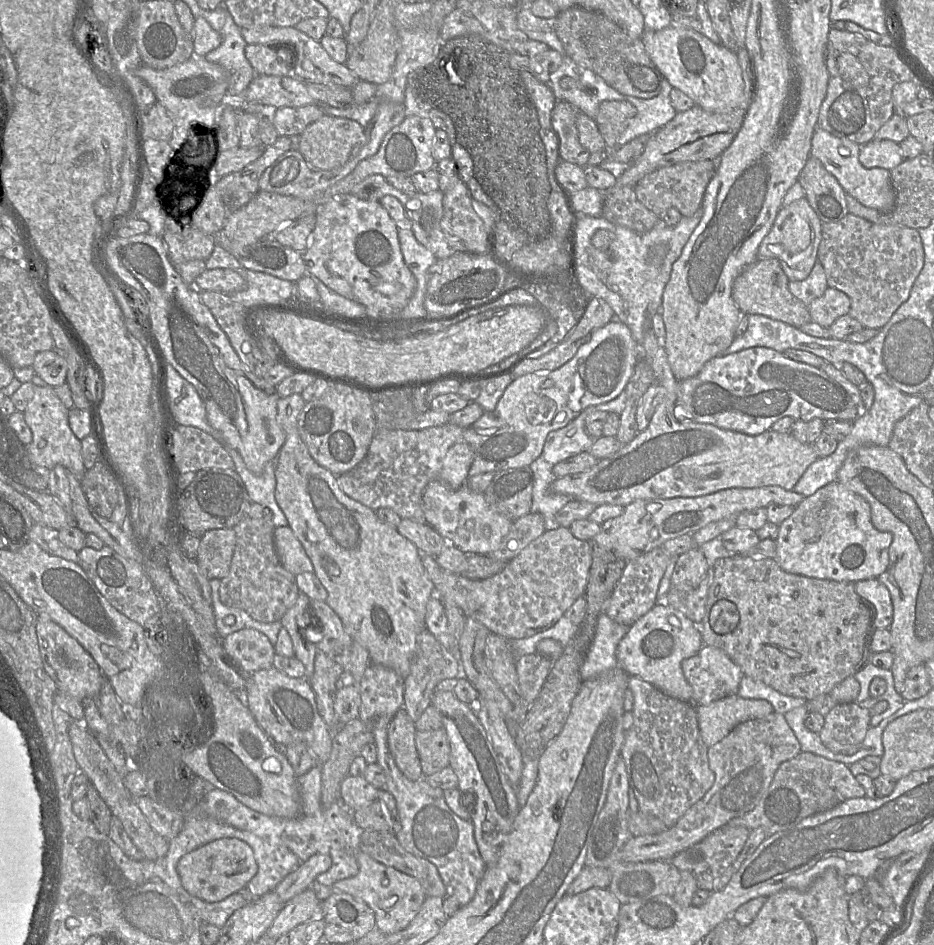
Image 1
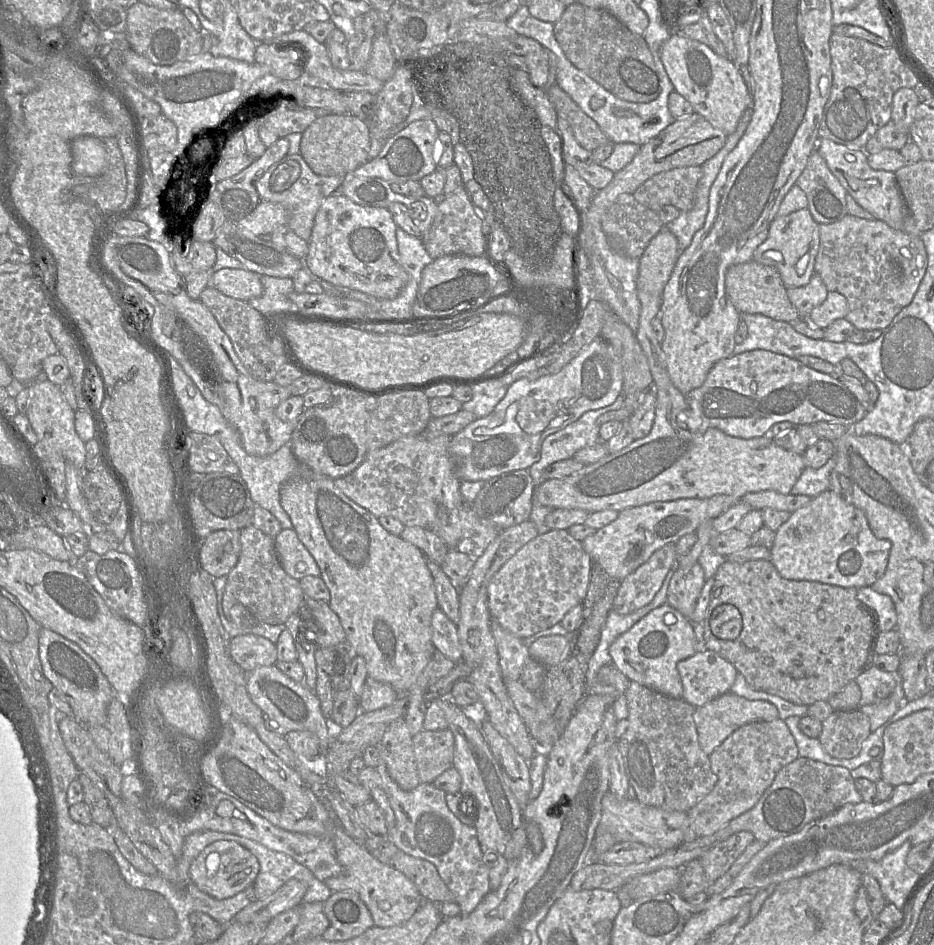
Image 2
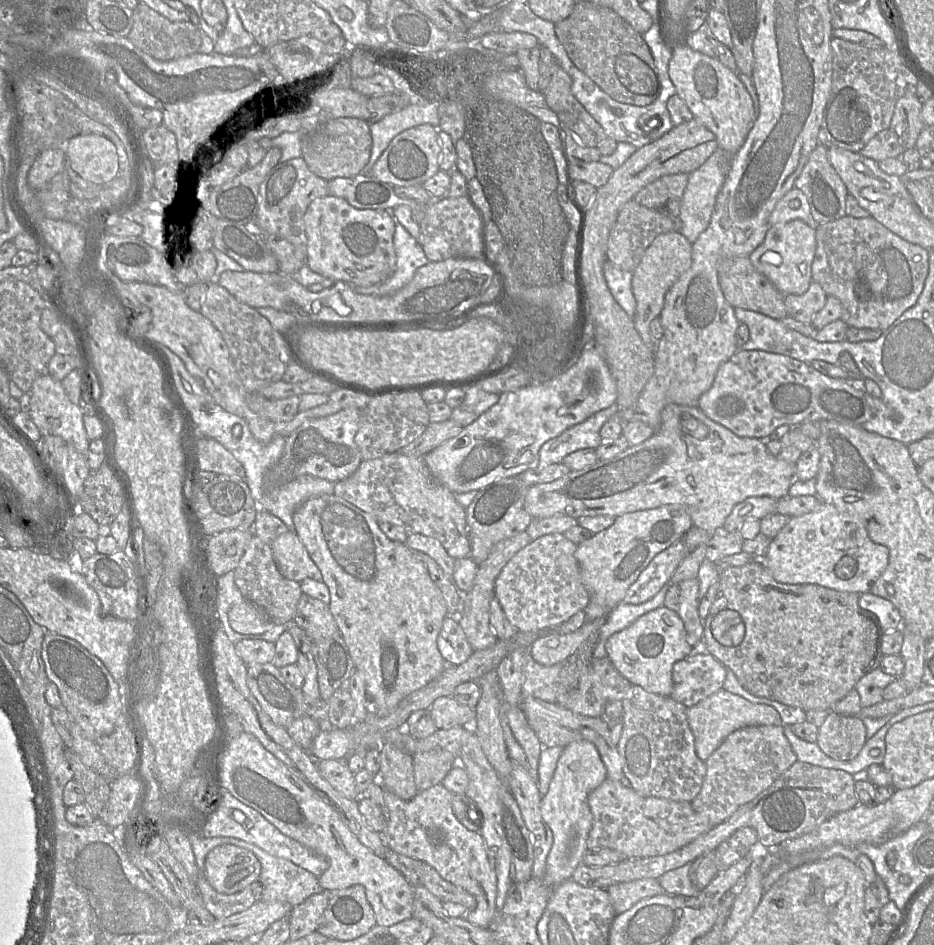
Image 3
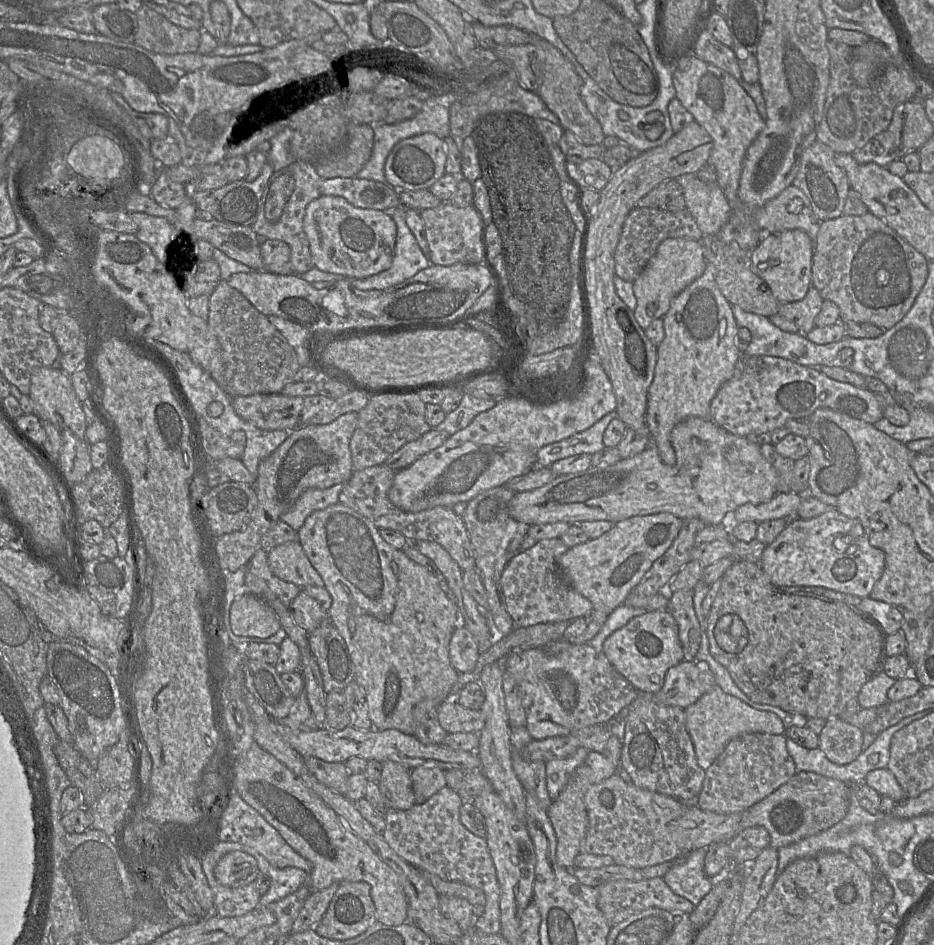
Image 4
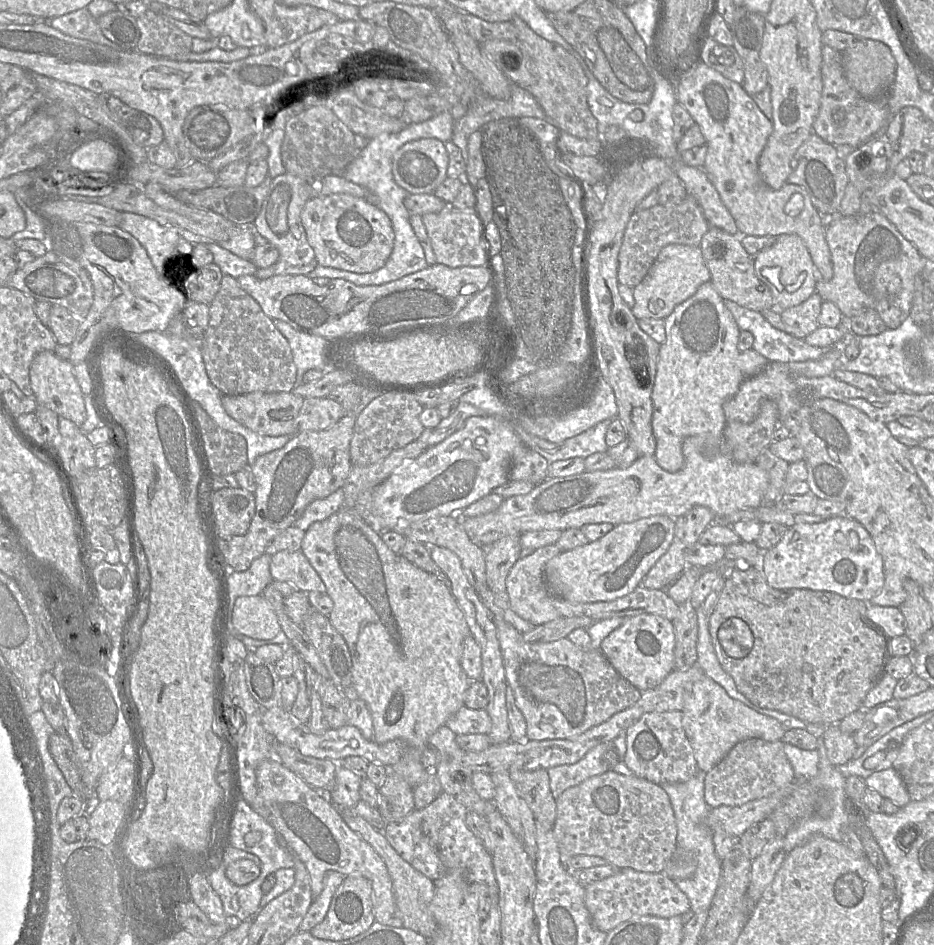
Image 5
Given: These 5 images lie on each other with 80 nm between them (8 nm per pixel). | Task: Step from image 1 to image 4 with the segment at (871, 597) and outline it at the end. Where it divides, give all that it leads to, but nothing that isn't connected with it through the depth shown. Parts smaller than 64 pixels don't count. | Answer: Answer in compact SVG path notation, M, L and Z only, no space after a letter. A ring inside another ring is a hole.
M864 597L860 602L860 610L875 621L885 635L890 635L901 629L904 616L902 609L889 603Z

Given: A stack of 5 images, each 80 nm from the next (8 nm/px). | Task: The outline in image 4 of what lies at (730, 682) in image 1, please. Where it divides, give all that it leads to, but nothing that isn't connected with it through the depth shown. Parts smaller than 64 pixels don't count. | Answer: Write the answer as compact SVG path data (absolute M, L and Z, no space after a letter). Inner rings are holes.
M685 661L671 667L662 688L654 694L658 703L686 708L696 702L716 684L705 661Z

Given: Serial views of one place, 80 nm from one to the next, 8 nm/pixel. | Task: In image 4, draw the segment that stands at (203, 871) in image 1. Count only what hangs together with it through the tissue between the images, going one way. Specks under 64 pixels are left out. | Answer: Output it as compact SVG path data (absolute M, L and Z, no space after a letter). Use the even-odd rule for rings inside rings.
M231 851L219 860L214 874L220 884L238 888L255 881L260 870L253 856L242 851Z

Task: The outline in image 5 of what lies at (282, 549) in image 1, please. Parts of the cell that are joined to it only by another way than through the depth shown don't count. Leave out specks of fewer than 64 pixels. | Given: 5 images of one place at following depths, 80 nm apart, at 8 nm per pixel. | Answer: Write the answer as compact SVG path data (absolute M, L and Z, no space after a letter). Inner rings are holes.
M283 550L272 555L270 573L273 580L288 582L299 591L326 593L325 584L302 550Z

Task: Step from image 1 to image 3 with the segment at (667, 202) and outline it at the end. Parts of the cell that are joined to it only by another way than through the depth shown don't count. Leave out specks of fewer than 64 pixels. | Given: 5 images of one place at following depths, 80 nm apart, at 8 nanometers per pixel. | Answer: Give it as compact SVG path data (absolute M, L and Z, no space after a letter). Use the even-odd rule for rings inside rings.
M686 173L662 176L641 189L633 199L644 207L658 209L668 199L682 199L688 178Z

